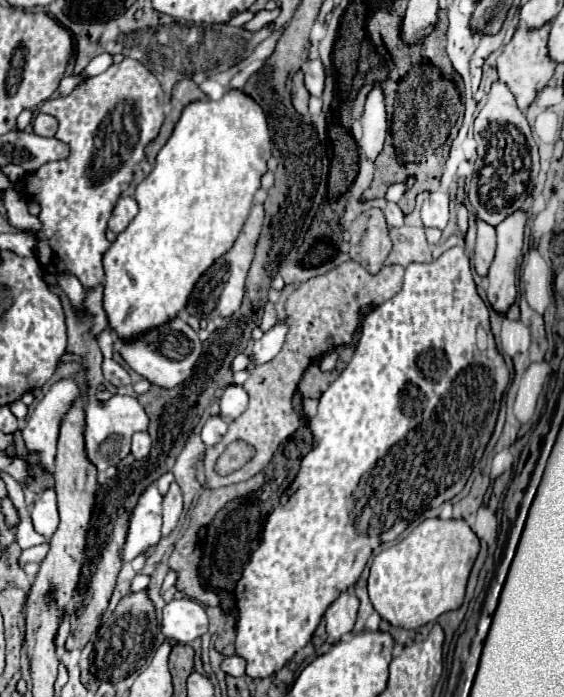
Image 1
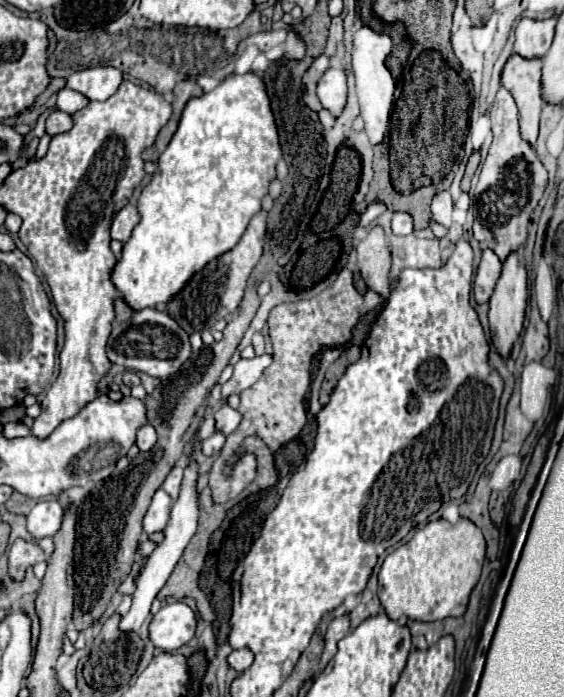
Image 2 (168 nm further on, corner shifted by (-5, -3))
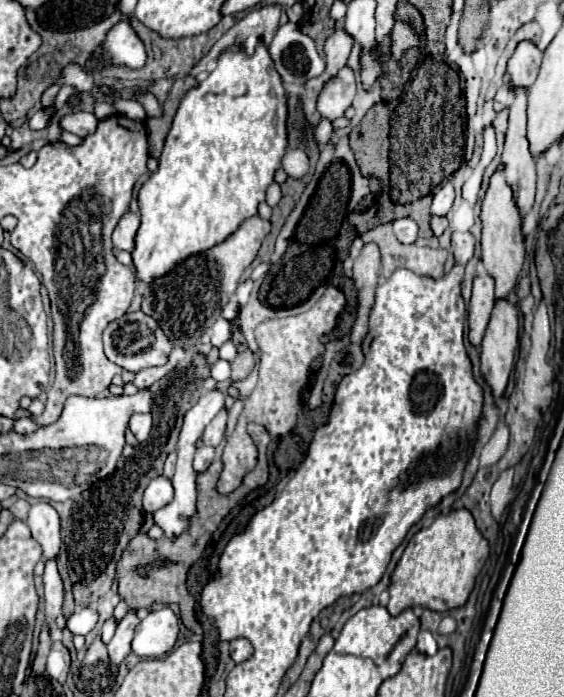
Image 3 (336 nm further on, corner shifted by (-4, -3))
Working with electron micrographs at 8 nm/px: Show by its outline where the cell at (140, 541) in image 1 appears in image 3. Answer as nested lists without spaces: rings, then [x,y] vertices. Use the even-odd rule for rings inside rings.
[[[155,476],[149,482],[149,486],[147,486],[145,494],[143,494],[143,508],[145,508],[145,512],[153,514],[155,510],[169,504],[171,500],[173,500],[173,484],[171,484],[171,480],[165,478],[165,476]]]

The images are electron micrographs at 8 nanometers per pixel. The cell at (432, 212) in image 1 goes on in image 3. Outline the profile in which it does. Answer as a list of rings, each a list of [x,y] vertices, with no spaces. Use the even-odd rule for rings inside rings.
[[[443,184],[439,186],[435,192],[433,192],[433,204],[431,204],[431,214],[437,214],[437,216],[445,216],[451,208],[455,200],[455,190],[451,184]]]

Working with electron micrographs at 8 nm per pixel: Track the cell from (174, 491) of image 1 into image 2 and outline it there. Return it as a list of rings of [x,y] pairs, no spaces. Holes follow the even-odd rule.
[[[174,466],[172,468],[172,472],[168,474],[168,478],[164,480],[164,484],[162,484],[162,490],[172,498],[172,500],[178,500],[178,492],[180,492],[180,488],[182,488],[182,468],[180,466]]]

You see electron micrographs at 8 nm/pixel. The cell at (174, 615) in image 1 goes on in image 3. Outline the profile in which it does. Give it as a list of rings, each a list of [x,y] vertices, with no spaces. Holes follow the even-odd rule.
[[[167,606],[161,610],[153,610],[137,624],[131,650],[139,658],[159,658],[173,650],[177,634],[179,618]]]

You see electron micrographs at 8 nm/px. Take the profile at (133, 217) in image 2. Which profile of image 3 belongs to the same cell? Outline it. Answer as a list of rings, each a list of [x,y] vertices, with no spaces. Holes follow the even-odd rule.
[[[127,212],[121,220],[119,220],[119,224],[117,224],[117,228],[115,228],[115,232],[113,232],[113,246],[117,248],[117,250],[127,250],[127,252],[131,252],[133,248],[135,248],[135,234],[137,234],[137,230],[139,230],[139,214],[131,214],[131,212]]]

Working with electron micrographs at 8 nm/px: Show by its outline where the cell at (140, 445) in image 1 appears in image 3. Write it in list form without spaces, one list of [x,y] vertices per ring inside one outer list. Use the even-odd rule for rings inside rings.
[[[151,412],[147,414],[133,414],[131,420],[129,420],[129,428],[131,432],[135,434],[135,438],[139,442],[145,442],[151,434],[151,428],[153,428],[153,422],[151,422]]]

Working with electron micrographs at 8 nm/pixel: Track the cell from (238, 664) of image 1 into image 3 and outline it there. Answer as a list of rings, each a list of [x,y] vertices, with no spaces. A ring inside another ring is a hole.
[[[237,638],[231,642],[231,658],[239,664],[239,662],[245,662],[247,658],[251,658],[253,654],[253,646],[249,640],[245,638]]]

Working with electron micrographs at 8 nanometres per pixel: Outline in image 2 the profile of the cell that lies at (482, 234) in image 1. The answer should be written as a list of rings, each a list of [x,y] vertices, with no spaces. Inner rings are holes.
[[[486,248],[482,252],[482,260],[474,276],[474,298],[478,304],[490,300],[492,290],[500,278],[500,270],[502,270],[502,262],[498,260],[498,256],[494,256],[494,252],[490,252],[490,248]]]

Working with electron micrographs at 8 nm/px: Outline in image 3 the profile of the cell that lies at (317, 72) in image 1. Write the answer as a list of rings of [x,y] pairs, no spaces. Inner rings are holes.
[[[345,66],[335,78],[331,78],[323,92],[321,98],[317,100],[317,110],[321,112],[323,118],[335,120],[343,116],[345,108],[353,102],[355,96],[355,72],[353,68]]]

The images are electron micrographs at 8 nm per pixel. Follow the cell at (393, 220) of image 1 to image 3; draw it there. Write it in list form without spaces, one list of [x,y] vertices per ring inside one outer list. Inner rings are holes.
[[[399,218],[393,222],[395,236],[401,244],[413,244],[417,240],[417,224],[411,218]]]

